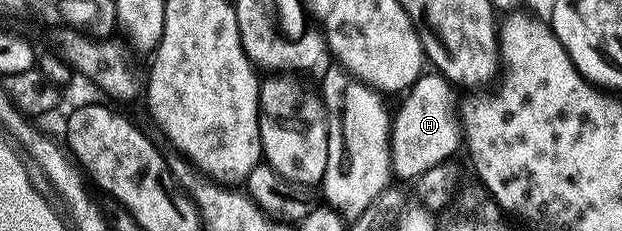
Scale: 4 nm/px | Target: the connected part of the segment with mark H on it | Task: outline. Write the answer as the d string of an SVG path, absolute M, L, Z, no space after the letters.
M423 73L408 89L406 100L392 115L390 129L390 170L395 176L409 181L417 181L428 169L443 166L454 155L454 150L460 147L460 119L456 114L456 99L452 92L452 84L437 73Z

